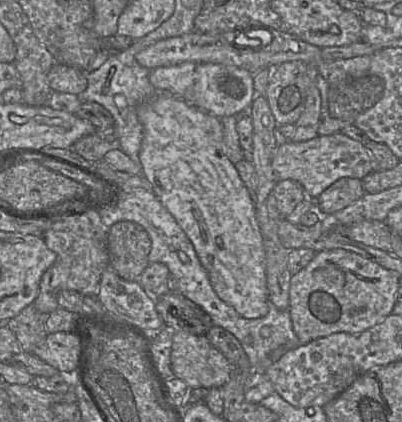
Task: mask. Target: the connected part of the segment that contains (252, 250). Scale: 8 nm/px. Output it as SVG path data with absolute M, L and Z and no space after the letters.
M156 93L143 103L137 110L137 117L143 127L139 151L141 165L136 165L118 147L105 153L103 160L115 170L132 175L142 173L145 176L152 185L155 196L190 239L221 300L243 318L258 319L266 316L269 311L269 294L262 235L256 220L254 201L234 164L225 154L220 118L189 105L179 97L164 93Z

